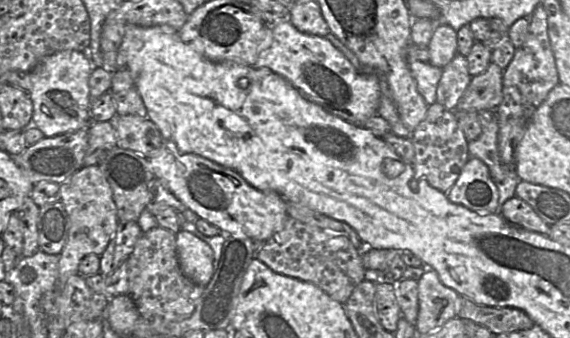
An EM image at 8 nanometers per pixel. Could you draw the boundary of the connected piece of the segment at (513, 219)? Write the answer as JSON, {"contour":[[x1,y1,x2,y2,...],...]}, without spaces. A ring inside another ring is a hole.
{"contour":[[516,196,508,199,502,205,500,214,514,226,550,236,551,227,539,217,528,203]]}

